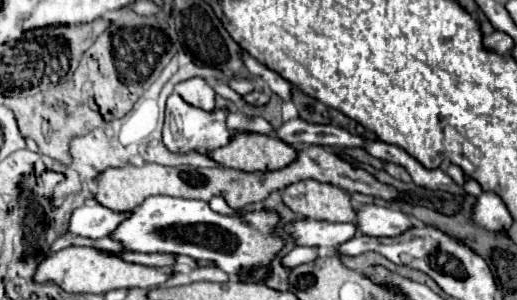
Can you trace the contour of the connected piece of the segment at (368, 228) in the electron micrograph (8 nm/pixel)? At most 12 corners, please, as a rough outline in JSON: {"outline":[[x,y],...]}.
{"outline":[[367,204],[355,224],[367,236],[401,236],[413,228],[401,210]]}

